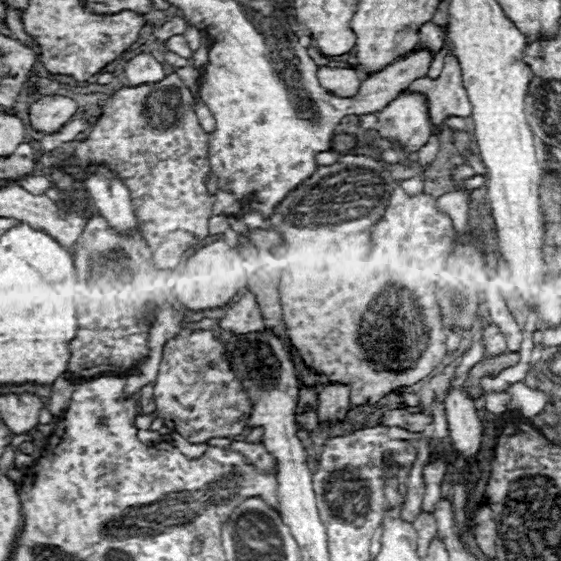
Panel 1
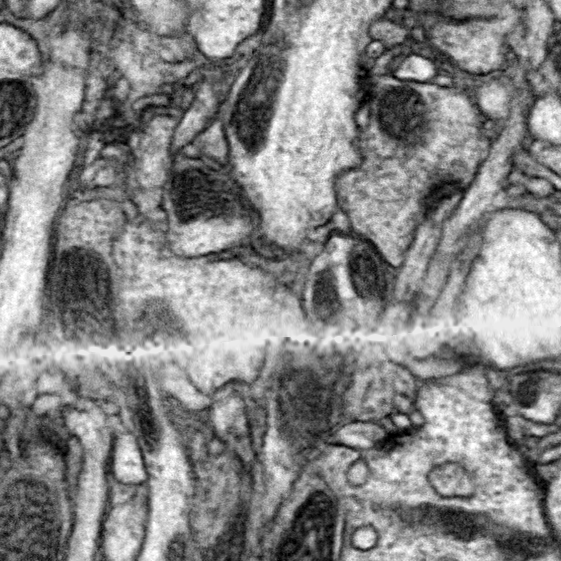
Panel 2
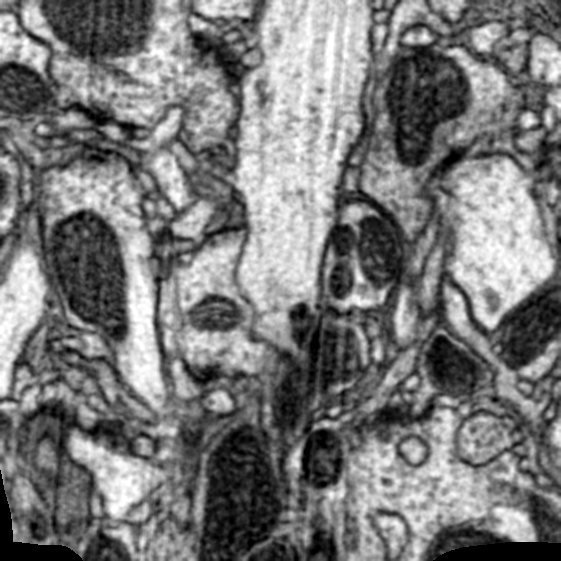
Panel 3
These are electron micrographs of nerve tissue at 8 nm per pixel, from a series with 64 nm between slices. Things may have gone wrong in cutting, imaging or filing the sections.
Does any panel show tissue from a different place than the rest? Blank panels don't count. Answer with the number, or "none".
none

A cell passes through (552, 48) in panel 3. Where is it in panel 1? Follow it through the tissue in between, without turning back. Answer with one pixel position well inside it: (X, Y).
(4, 133)

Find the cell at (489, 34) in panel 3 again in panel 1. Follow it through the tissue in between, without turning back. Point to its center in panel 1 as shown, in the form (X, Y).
(50, 113)

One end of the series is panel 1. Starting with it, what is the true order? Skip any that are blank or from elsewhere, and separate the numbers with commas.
1, 2, 3

